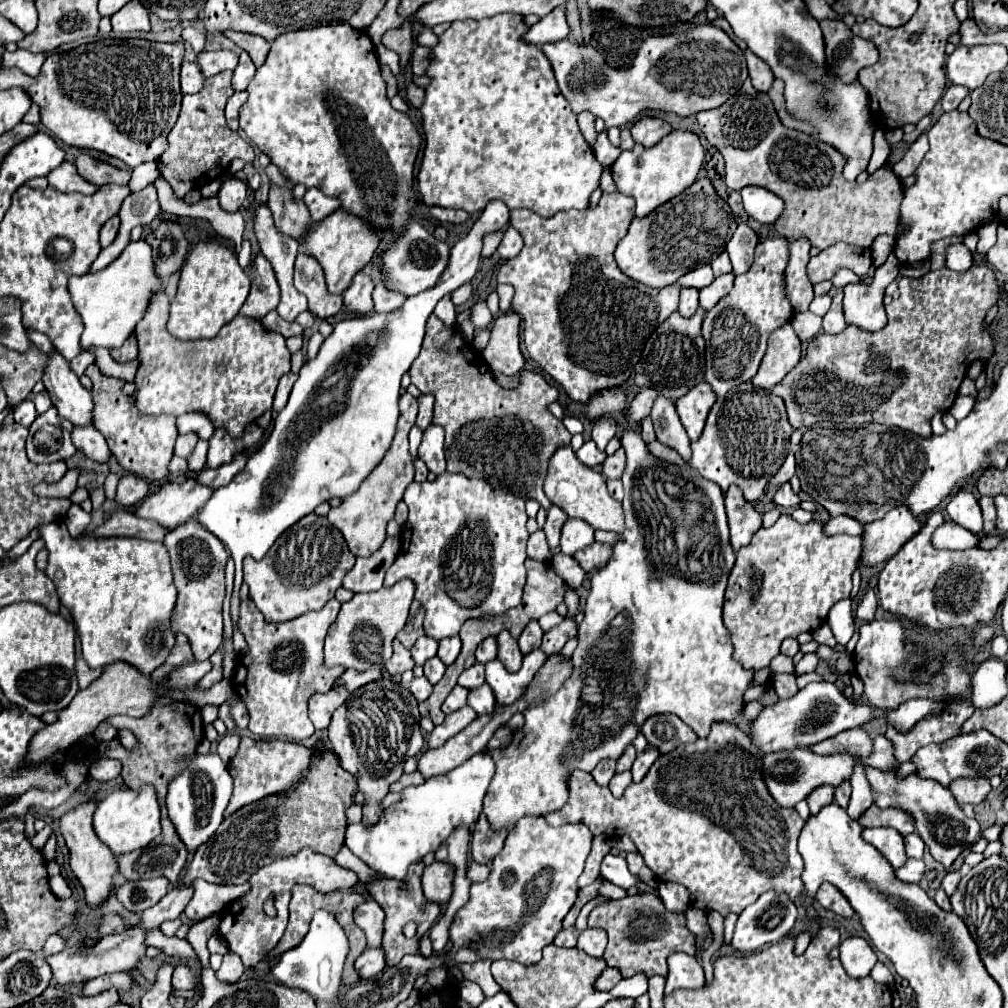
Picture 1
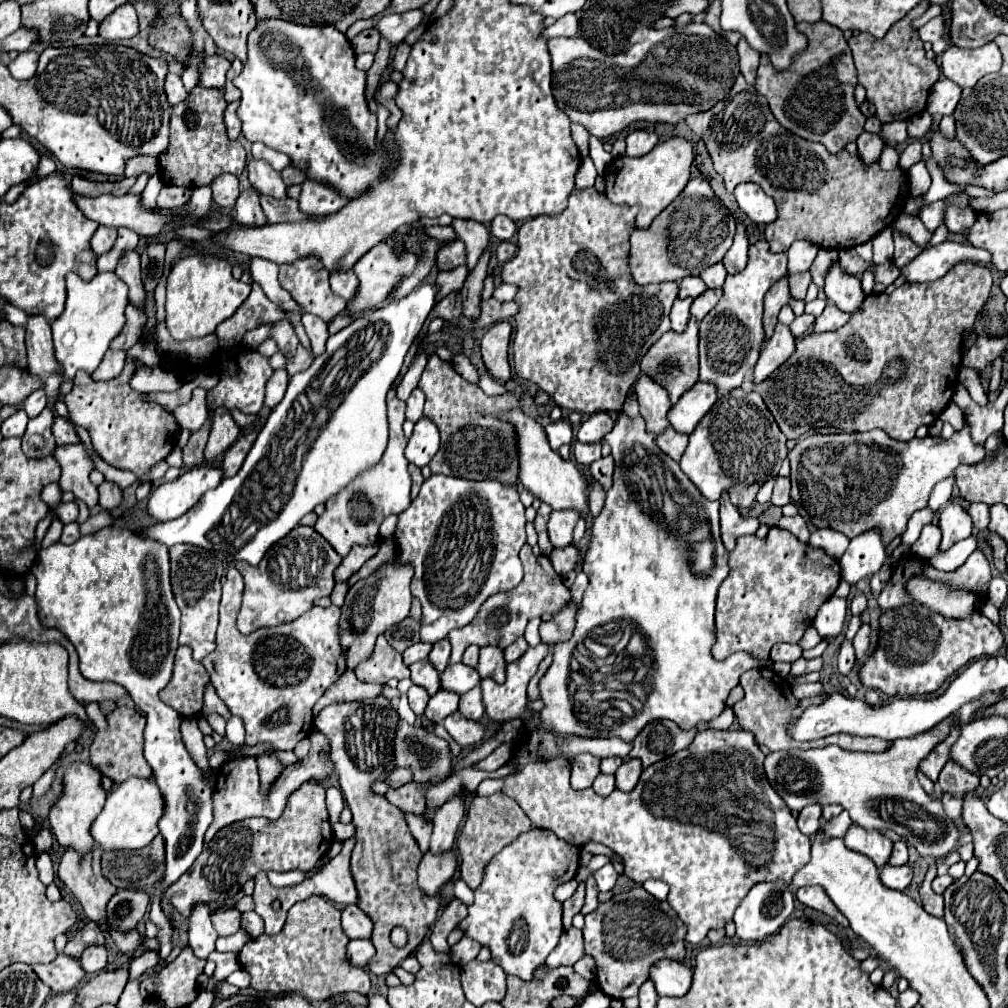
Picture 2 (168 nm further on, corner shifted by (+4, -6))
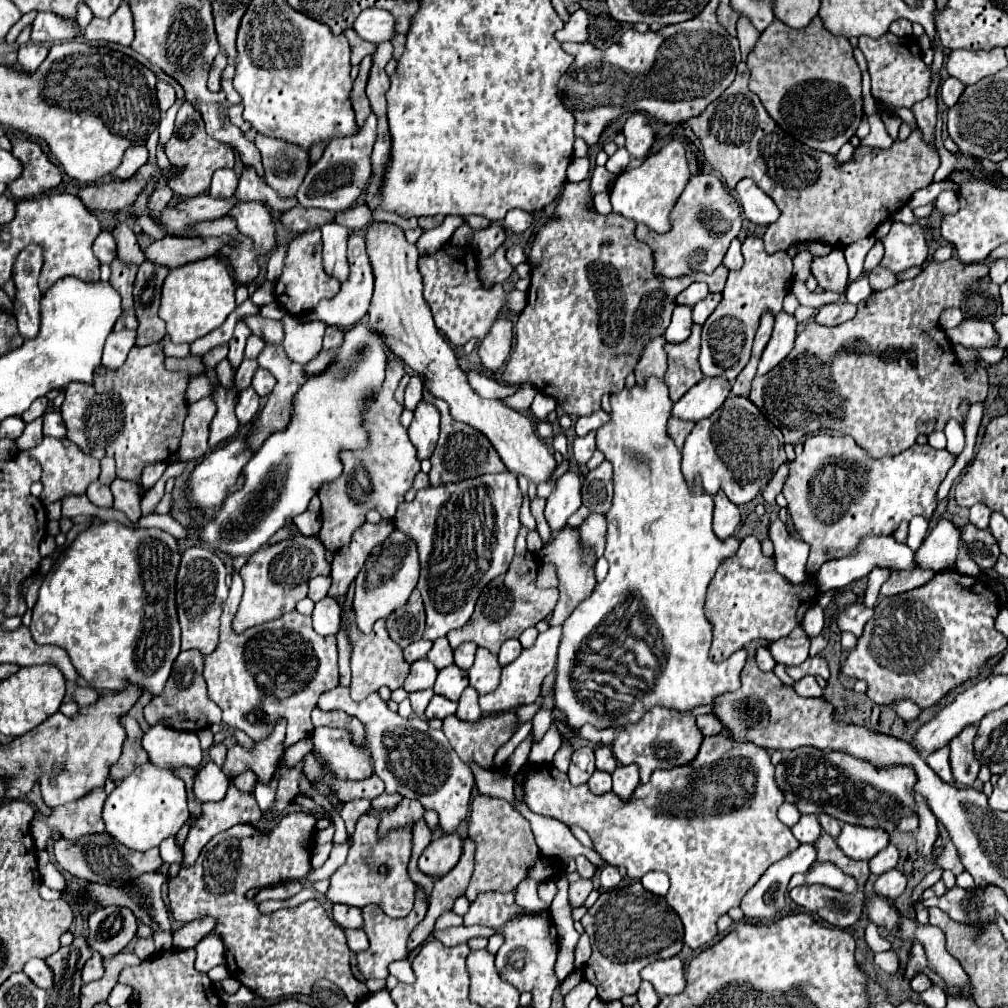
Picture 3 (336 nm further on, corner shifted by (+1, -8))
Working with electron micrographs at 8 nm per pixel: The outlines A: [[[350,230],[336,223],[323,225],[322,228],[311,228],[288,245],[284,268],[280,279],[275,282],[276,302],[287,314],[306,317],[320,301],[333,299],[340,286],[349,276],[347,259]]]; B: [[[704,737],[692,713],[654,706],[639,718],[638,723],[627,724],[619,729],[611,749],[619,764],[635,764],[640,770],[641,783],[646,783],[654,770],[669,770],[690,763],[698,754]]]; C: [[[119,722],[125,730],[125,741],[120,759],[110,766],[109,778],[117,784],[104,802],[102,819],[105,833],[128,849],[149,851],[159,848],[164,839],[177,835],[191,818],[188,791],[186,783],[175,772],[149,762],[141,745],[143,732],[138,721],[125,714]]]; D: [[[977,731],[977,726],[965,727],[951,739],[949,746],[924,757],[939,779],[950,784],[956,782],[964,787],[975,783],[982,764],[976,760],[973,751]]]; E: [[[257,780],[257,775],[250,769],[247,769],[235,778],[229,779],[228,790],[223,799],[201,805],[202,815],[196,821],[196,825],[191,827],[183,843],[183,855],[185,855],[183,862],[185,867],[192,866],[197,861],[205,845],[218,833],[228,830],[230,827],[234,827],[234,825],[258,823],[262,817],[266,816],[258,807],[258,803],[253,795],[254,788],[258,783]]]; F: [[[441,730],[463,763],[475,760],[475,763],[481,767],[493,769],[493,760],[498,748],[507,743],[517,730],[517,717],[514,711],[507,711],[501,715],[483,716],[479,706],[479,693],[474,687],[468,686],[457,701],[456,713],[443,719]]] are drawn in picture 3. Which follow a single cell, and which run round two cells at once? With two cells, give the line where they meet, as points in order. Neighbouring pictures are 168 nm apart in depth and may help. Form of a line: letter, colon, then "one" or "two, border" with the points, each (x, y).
A: two, border (321, 228), (322, 268), (341, 283)
B: one
C: two, border (148, 762), (140, 764), (117, 782)
D: two, border (949, 746), (948, 759), (953, 781)
E: two, border (232, 779), (241, 790), (252, 792)
F: two, border (454, 714), (461, 720), (467, 721), (474, 721), (483, 716)

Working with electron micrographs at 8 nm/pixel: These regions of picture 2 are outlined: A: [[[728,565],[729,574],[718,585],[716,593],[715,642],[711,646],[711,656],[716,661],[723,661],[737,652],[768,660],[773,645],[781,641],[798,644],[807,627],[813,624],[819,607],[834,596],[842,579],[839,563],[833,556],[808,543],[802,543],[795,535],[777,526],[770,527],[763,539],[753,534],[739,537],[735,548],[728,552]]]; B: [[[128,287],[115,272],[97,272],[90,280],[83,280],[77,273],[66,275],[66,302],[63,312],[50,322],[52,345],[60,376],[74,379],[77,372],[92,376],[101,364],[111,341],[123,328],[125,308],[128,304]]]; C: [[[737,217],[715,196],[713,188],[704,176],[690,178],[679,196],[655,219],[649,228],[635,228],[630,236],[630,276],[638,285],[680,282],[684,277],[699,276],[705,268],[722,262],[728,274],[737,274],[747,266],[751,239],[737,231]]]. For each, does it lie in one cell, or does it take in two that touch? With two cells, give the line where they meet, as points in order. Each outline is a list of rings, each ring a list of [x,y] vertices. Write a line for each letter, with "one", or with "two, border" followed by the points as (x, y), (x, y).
A: one
B: one
C: two, border (737, 231), (732, 238), (730, 246), (724, 253), (722, 261)

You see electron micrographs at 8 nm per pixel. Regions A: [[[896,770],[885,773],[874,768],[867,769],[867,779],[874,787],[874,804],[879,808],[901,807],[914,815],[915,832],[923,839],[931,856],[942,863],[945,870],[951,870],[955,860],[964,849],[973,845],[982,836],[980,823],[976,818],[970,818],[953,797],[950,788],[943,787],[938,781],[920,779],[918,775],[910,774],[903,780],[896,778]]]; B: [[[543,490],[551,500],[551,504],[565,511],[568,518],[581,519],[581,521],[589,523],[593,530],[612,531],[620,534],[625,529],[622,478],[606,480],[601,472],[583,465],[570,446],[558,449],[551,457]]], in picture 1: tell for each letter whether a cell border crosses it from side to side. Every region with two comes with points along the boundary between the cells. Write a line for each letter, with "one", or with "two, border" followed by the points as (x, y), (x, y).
A: one
B: two, border (606, 480), (608, 492), (621, 502)

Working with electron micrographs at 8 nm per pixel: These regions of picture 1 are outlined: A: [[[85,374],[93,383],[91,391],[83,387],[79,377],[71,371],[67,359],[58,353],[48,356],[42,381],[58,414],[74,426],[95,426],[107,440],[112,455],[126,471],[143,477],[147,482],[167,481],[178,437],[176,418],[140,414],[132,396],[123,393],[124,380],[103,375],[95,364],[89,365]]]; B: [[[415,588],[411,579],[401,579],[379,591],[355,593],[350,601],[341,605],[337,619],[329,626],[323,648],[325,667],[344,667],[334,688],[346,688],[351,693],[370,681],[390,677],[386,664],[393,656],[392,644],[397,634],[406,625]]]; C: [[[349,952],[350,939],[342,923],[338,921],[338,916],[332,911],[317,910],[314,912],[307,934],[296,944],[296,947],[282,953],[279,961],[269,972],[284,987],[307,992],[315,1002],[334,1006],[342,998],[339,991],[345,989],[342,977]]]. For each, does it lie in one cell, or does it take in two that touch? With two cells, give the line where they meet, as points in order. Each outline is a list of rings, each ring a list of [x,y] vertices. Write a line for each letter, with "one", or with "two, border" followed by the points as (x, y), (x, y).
A: two, border (90, 391), (93, 405), (93, 424)
B: two, border (344, 670), (354, 668), (362, 672), (375, 667), (382, 677)
C: one

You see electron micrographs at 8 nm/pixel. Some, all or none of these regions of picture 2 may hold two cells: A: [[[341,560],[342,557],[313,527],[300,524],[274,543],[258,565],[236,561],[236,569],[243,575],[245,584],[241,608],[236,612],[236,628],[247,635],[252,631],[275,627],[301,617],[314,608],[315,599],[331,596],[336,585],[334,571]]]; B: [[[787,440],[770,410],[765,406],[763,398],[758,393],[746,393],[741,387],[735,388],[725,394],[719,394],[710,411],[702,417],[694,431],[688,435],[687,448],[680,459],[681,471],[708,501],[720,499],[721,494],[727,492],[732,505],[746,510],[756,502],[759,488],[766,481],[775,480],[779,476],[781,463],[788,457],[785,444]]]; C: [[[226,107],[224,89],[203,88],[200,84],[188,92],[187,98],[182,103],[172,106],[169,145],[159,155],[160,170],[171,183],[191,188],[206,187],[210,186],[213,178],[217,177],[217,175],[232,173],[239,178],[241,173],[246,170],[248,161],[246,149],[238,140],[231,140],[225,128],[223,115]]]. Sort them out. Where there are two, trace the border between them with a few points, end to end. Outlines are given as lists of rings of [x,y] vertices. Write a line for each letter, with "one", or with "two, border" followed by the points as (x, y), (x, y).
A: one
B: one
C: one

